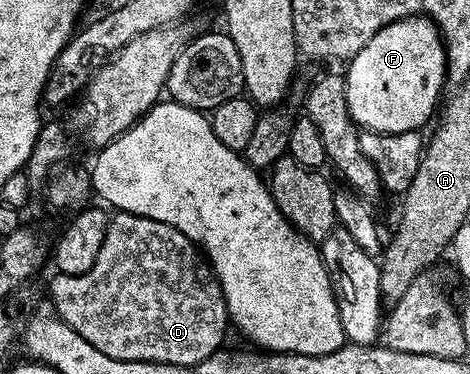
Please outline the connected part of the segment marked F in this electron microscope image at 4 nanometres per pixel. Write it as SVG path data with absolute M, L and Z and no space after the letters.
M404 17L383 27L352 57L347 68L343 73L347 111L354 125L371 133L424 130L433 108L435 113L442 100L441 88L447 85L445 43L429 17Z

